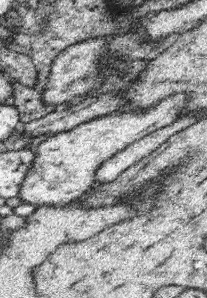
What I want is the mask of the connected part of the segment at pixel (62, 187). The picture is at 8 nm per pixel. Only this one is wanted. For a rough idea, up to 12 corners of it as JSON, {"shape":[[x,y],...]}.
{"shape":[[187,95],[117,111],[45,139],[23,204],[59,206],[129,143],[171,125]]}

